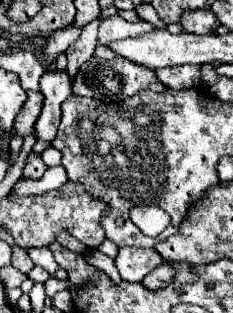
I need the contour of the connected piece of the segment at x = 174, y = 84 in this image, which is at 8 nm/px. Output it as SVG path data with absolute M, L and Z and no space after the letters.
M179 66L179 68L163 68L155 72L157 78L173 88L173 90L183 90L183 88L197 88L201 84L199 78L199 66Z

